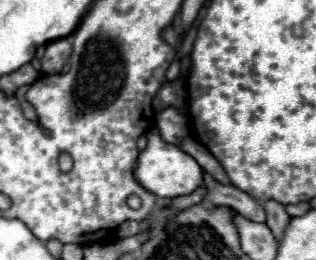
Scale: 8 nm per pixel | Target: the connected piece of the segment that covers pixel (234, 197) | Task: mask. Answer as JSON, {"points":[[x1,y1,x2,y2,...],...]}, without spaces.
{"points":[[204,173,204,183,208,185,208,197,206,201,214,203,214,205,224,205,224,207,230,207,234,211,238,211,240,215,248,217,250,221,256,221,256,223,264,223,266,221,266,213,264,213,264,207,252,199,248,193,232,187,232,185,222,185,218,183,212,175]]}

